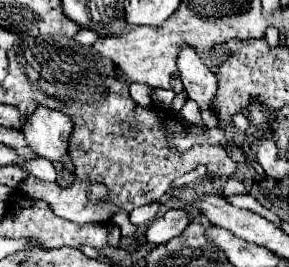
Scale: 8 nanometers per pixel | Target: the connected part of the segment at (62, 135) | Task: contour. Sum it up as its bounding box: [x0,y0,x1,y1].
[21,105,73,163]

